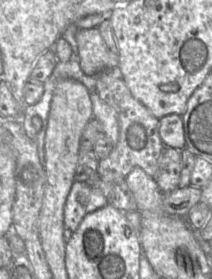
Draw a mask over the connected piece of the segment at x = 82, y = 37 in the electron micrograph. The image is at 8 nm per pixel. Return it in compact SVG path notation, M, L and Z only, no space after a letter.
M97 27L79 29L76 33L79 64L88 76L96 76L102 70L118 66L118 54L106 46Z

